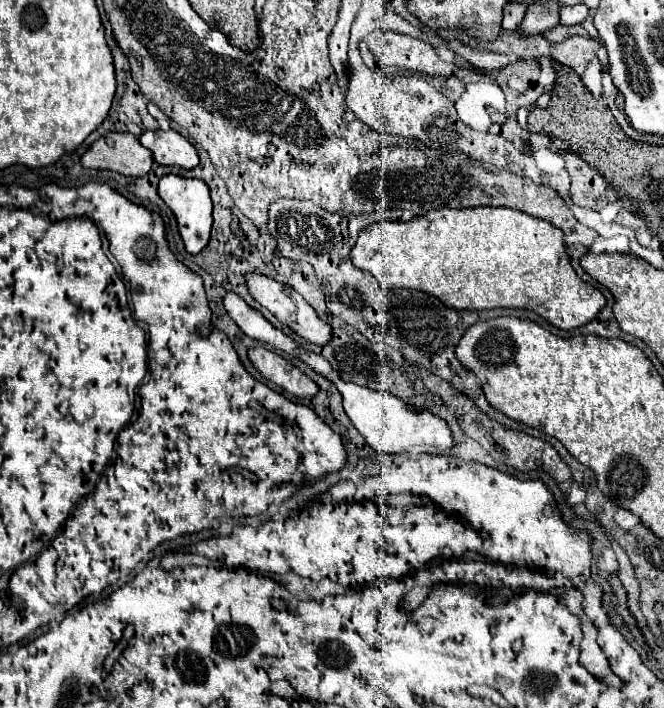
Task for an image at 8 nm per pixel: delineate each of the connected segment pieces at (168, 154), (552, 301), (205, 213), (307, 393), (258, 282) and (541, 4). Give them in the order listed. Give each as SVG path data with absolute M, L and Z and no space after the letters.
M146 131L140 143L152 151L152 157L160 165L178 165L184 169L194 169L198 165L198 153L194 145L184 139L178 131Z
M506 207L436 209L406 223L372 223L360 231L356 247L352 249L352 263L358 269L370 271L386 291L398 287L426 291L458 311L494 307L530 309L558 329L582 327L606 305L606 297L576 275L564 247L564 233L558 227Z
M164 175L160 179L158 193L178 219L178 229L180 229L186 251L192 255L200 253L208 245L210 231L212 231L212 197L210 197L208 185L198 179L186 179L180 175Z
M250 349L248 357L252 365L272 383L282 387L284 391L296 395L296 397L306 397L312 399L318 393L318 385L306 377L296 365L286 361L284 357L268 351L268 349Z
M258 273L248 275L246 285L248 285L250 295L252 295L262 307L266 307L270 313L274 313L278 321L282 321L284 325L288 325L288 327L290 327L296 335L300 335L304 341L314 343L314 345L322 345L322 347L328 345L328 341L332 341L332 327L330 327L326 321L322 321L322 319L318 317L318 313L304 301L304 297L302 297L300 293L296 293L292 287L288 287L288 285L284 285L284 283L278 283L278 281L274 281L272 277L258 275Z
M536 1L530 5L530 13L526 13L520 29L528 35L544 33L560 25L560 7L554 1Z

